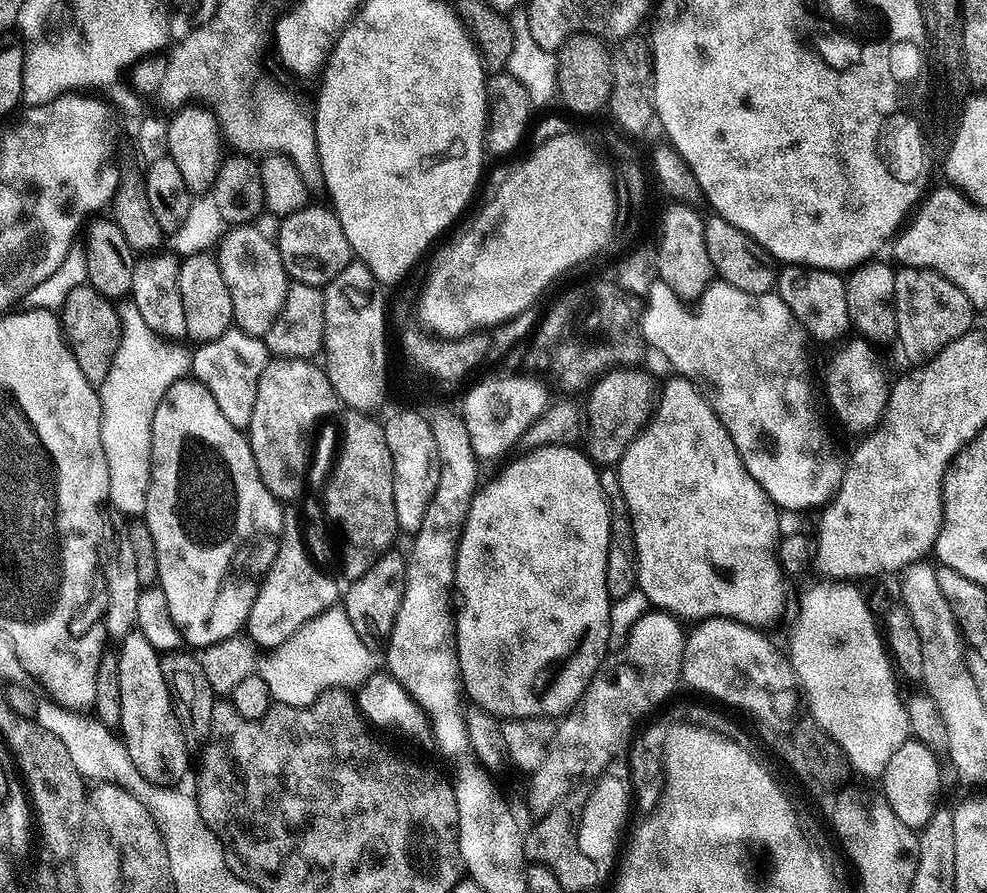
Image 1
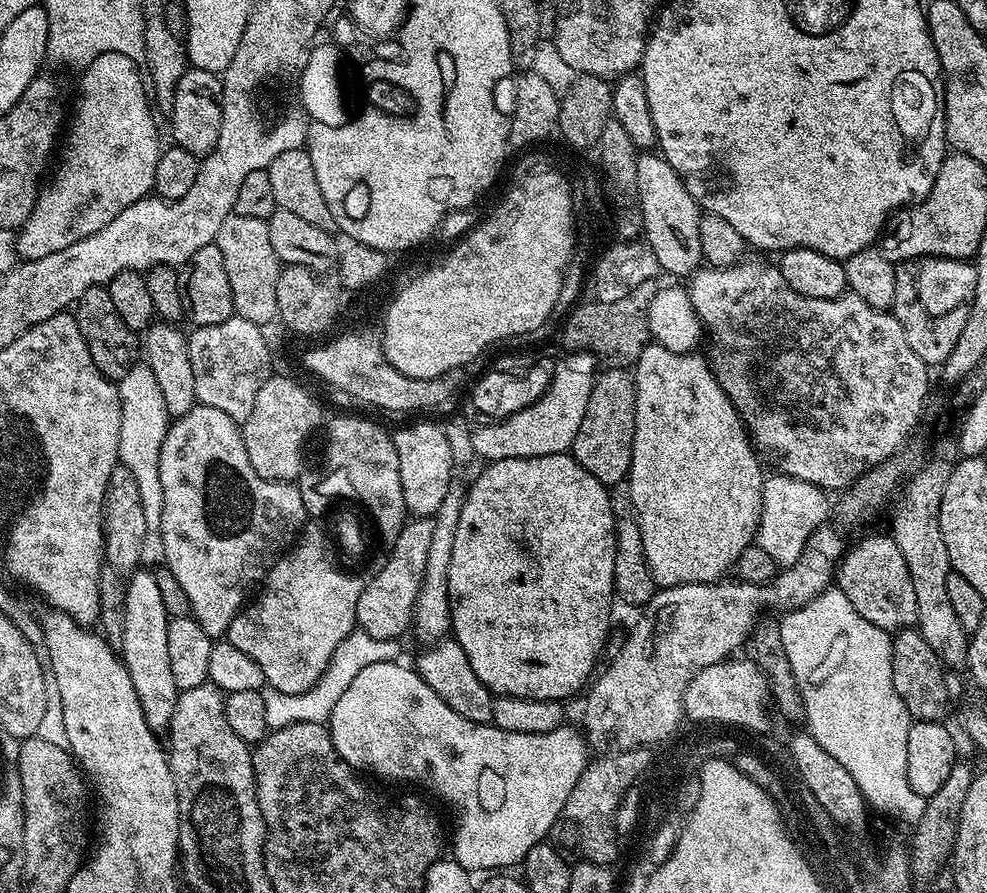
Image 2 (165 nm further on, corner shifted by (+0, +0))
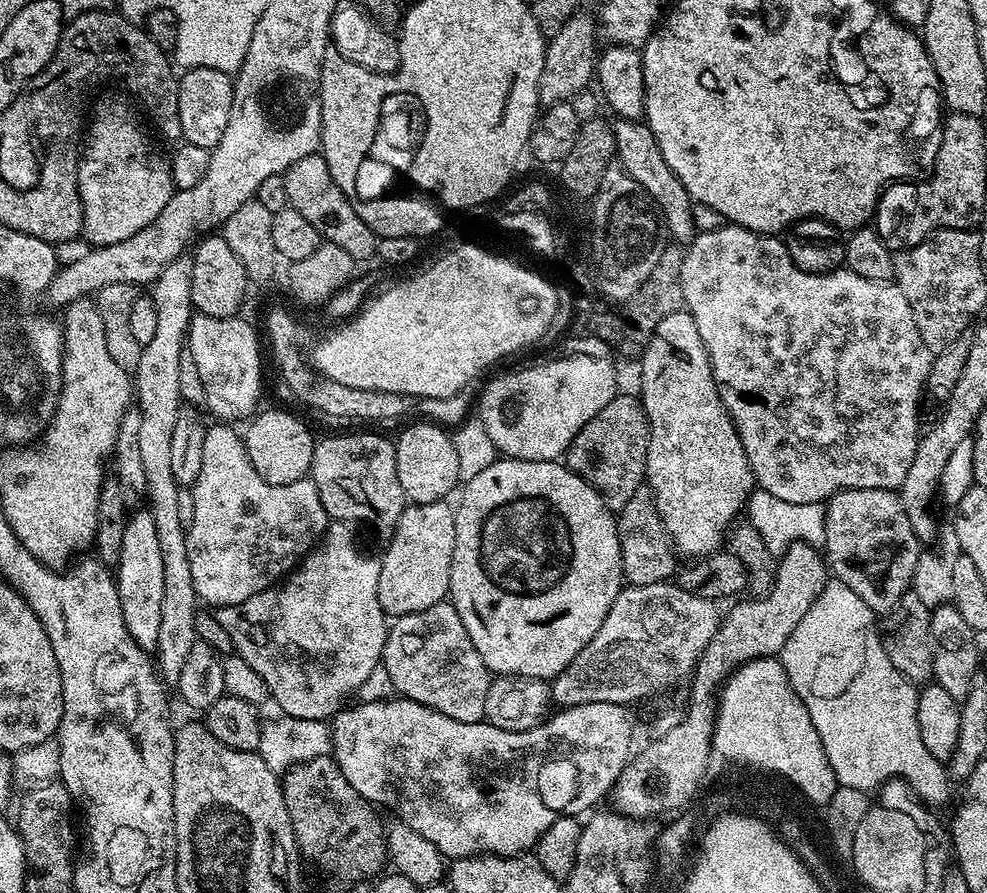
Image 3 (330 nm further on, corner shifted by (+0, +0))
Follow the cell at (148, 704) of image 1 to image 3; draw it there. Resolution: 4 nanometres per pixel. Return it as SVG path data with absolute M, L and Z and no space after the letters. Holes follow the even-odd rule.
M133 511L122 534L122 554L114 568L122 618L130 638L139 648L155 649L158 642L158 622L162 622L162 549L158 546L158 530L154 530L151 511Z

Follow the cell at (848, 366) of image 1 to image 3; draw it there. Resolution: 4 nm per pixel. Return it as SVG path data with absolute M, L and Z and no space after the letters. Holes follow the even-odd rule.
M725 222L720 228L712 229L709 232L697 231L687 245L687 248L689 247L688 252L686 248L680 261L680 281L682 282L684 308L694 318L694 326L698 326L698 334L702 337L702 346L706 346L706 354L712 363L712 373L717 384L723 389L724 405L730 414L730 418L734 422L736 433L742 442L742 450L746 450L746 458L752 467L753 481L755 481L760 490L769 491L770 494L774 494L775 497L792 503L824 502L827 501L829 496L833 496L834 493L841 492L842 490L850 490L851 488L857 488L858 490L874 490L875 488L899 490L902 482L906 482L906 474L910 471L910 462L914 462L918 437L922 432L922 424L918 419L918 413L922 408L922 397L926 391L930 366L934 359L934 353L926 346L926 342L922 342L922 334L918 334L918 326L914 322L914 310L910 306L906 294L902 294L900 285L895 282L886 280L874 282L870 278L862 278L862 274L854 274L847 266L833 268L831 272L807 272L806 270L802 270L790 258L787 243L785 243L783 239L780 239L781 237L776 234L752 232L749 228L743 228L737 224Z

